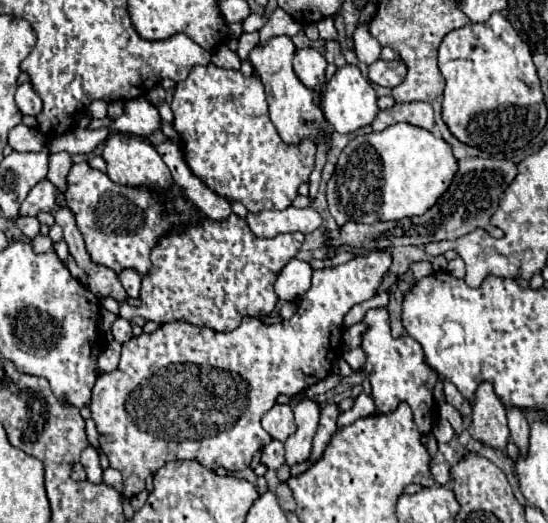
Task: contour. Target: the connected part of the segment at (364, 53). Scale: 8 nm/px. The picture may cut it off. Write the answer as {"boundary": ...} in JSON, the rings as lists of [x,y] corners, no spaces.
{"boundary":[[[367,24],[357,26],[357,30],[353,34],[353,40],[355,40],[355,54],[357,54],[359,62],[369,65],[380,59],[381,44],[369,34]]]}

